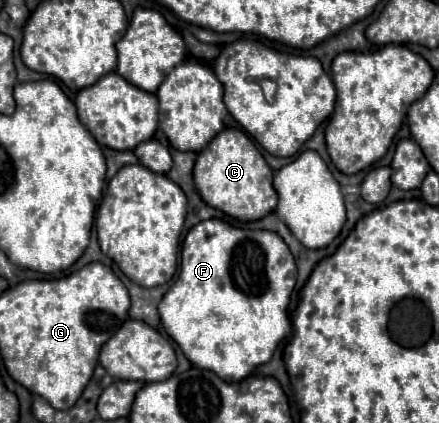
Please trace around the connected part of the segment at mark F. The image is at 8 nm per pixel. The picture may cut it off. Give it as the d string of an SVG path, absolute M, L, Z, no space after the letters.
M221 219L201 221L183 241L179 277L159 303L161 323L195 367L211 369L223 377L223 381L235 383L267 363L281 339L291 333L287 309L295 283L297 267L293 255L277 233L233 227Z

